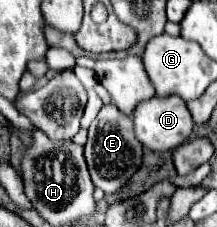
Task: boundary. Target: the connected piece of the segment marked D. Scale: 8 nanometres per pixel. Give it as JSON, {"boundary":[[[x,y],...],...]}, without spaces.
{"boundary":[[[177,95],[153,97],[149,101],[143,101],[141,105],[137,105],[137,109],[133,113],[133,121],[135,121],[135,137],[143,143],[143,147],[147,147],[151,151],[171,151],[171,149],[179,147],[181,143],[185,143],[193,133],[191,113],[189,113],[185,101]]]}

